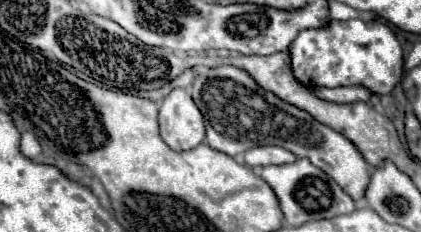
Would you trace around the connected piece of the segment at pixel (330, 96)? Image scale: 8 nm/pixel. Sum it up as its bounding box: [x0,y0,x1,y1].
[314,86,372,104]

